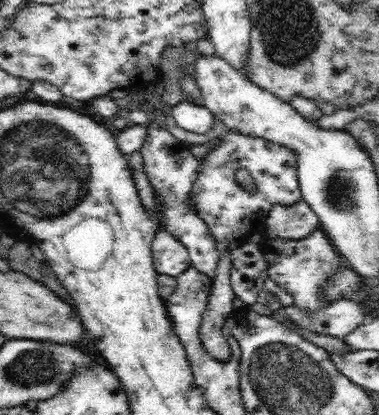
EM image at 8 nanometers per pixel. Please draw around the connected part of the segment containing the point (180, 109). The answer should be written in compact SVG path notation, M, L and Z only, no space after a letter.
M186 100L170 107L169 114L184 130L206 134L214 126L215 116L204 106Z

